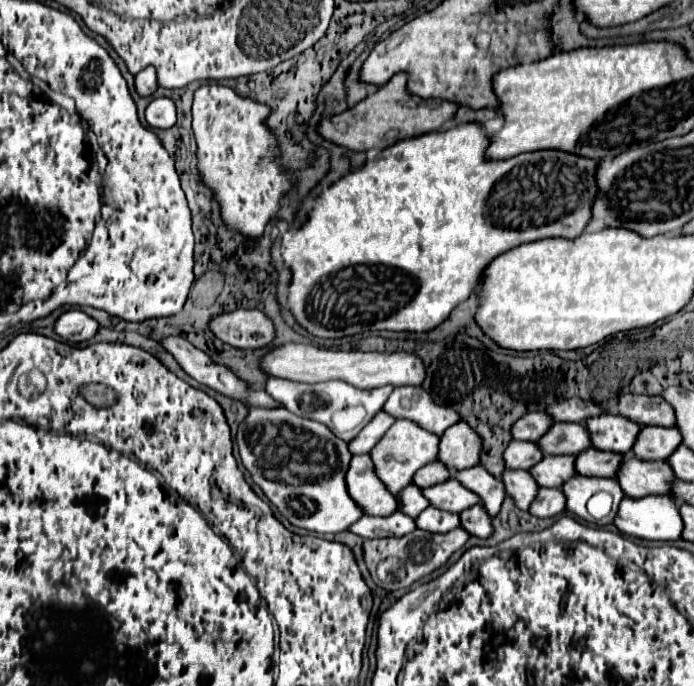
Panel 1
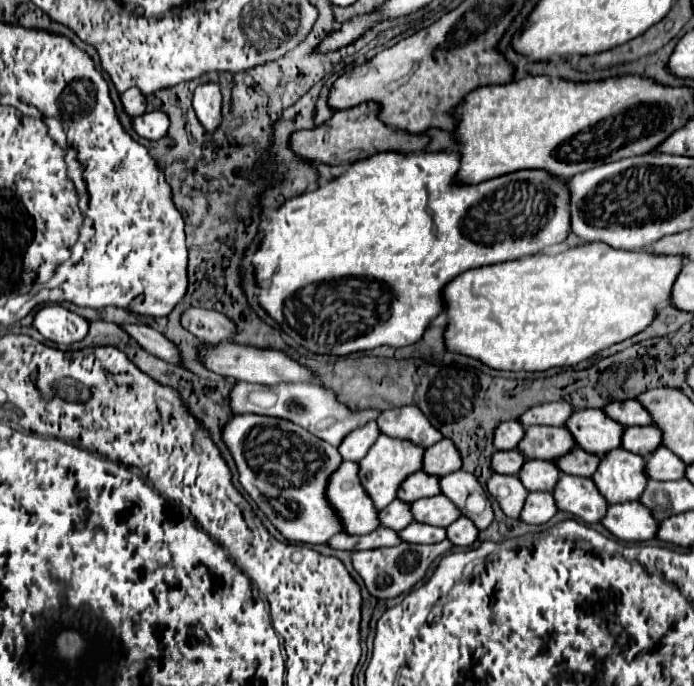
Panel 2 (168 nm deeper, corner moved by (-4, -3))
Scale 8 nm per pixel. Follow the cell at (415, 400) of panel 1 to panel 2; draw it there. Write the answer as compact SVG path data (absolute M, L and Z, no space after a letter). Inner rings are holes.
M398 407L378 415L380 433L392 439L406 439L418 447L430 447L442 439L442 433L430 425L430 421L418 411L418 407Z

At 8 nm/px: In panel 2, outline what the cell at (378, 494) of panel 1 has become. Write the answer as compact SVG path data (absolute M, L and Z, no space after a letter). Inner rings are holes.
M344 461L338 471L330 475L326 497L330 499L334 511L338 511L342 531L348 535L366 535L380 525L378 511L360 485L358 463Z

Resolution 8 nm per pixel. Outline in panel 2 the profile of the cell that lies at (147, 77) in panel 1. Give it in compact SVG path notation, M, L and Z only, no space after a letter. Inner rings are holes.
M128 89L120 95L120 101L122 101L122 107L124 111L130 115L130 117L138 117L144 113L146 109L146 103L144 103L144 95L138 91L138 89Z

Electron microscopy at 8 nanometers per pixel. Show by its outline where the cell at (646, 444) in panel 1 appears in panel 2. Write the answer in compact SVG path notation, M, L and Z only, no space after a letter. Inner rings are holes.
M626 427L622 433L622 449L638 453L638 455L648 455L652 449L656 449L662 443L662 433L658 427Z

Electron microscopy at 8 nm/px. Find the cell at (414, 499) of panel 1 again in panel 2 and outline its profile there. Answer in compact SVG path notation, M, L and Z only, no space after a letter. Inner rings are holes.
M394 499L394 503L390 503L390 507L382 509L378 513L378 519L380 519L382 527L390 527L392 531L402 531L404 527L408 527L414 521L412 513L410 513L410 505L400 499Z

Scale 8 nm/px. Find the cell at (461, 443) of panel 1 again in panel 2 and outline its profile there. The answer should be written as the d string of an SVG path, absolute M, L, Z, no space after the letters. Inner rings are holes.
M442 439L434 447L428 447L426 455L422 457L422 471L434 477L454 473L460 469L460 465L460 453L450 439Z

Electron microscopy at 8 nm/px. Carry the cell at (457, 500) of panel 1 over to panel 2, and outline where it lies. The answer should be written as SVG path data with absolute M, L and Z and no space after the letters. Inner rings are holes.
M444 495L428 497L428 499L418 499L410 505L410 511L414 515L416 523L426 523L434 527L448 527L460 517L460 511L450 499Z

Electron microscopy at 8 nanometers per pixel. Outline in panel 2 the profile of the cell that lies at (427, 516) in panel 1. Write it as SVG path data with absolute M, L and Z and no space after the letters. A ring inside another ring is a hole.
M410 523L406 529L402 529L400 539L404 543L420 543L420 545L430 545L430 543L440 543L446 539L446 529L442 527L432 527L424 523Z

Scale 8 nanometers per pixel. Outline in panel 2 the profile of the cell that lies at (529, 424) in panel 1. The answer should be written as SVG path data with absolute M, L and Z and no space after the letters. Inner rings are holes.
M518 421L500 423L494 429L494 449L498 449L498 451L516 449L516 445L522 437L524 437L524 427Z

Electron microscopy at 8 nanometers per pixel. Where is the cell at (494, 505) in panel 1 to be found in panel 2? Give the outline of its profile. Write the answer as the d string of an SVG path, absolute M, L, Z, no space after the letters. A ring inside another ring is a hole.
M454 471L446 477L440 477L438 485L440 493L444 493L452 503L456 503L460 513L472 519L478 531L486 529L492 523L494 513L490 499L474 475L466 471Z

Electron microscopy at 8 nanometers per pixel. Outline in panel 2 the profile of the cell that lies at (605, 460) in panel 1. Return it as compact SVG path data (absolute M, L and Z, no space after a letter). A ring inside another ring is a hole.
M574 447L574 451L568 451L568 455L562 455L562 459L554 459L558 463L558 469L566 475L578 475L578 477L592 477L598 467L598 457L586 451L580 451Z

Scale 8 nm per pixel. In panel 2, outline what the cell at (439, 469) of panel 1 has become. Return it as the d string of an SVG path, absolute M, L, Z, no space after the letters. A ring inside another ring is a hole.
M416 471L414 475L406 477L402 487L398 487L398 499L402 499L404 503L414 503L416 499L422 497L434 497L440 493L438 487L438 477L428 475L424 471Z

